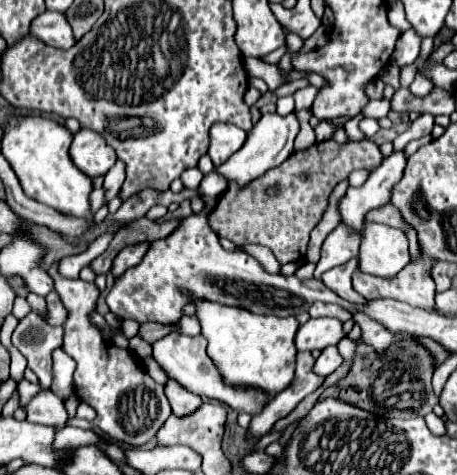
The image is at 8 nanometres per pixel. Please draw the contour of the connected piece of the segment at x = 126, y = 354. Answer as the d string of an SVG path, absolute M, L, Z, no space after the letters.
M57 263L49 269L55 279L55 291L59 293L63 305L69 311L69 319L63 325L63 349L75 359L75 393L81 401L89 403L97 417L95 427L99 427L105 435L115 441L123 441L131 447L145 445L151 441L161 425L171 415L169 401L163 393L163 387L155 383L145 371L141 359L133 355L129 349L121 349L109 341L103 341L99 329L91 321L91 313L95 311L95 303L99 297L99 289L95 283L85 283L81 279L65 279L57 273Z

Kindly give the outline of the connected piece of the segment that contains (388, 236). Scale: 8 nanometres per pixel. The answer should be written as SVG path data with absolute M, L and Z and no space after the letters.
M365 223L359 251L359 271L377 277L393 277L405 269L407 263L407 235L401 229L379 223Z

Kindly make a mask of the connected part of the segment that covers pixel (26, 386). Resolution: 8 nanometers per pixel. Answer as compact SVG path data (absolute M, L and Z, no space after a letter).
M23 379L23 381L19 383L17 391L19 391L19 405L25 409L25 403L29 403L29 399L33 399L33 395L39 395L39 393L43 391L43 387L33 385L33 383L29 383L27 379Z

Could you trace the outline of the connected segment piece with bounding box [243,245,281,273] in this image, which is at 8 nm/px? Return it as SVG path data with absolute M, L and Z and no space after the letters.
M245 245L243 251L249 253L251 257L255 257L267 273L281 273L279 261L275 259L275 255L267 247L261 247L261 245Z

